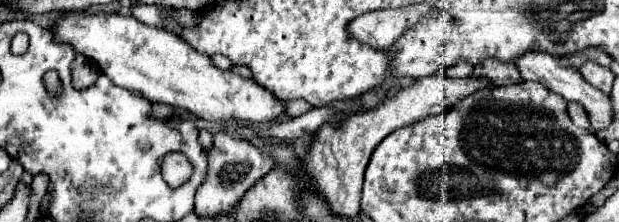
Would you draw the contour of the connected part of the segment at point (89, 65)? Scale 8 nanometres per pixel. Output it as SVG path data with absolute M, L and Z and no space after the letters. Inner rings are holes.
M76 54L74 62L72 62L72 86L76 90L84 90L90 84L94 84L98 76L100 76L98 64L82 54Z

